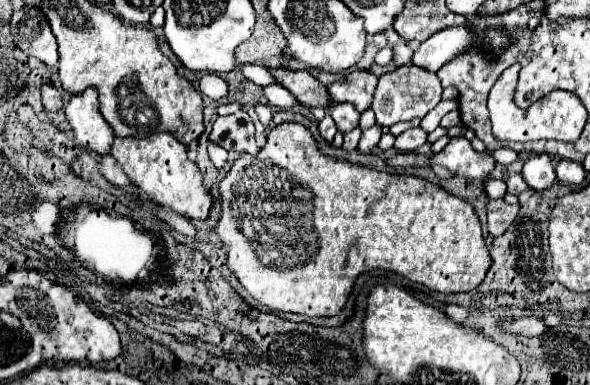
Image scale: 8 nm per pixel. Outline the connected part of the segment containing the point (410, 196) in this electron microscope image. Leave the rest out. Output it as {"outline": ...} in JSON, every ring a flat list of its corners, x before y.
{"outline":[[302,123,276,125,268,133,266,145,258,151,258,155,242,153,240,159,236,159,232,163,230,171,220,181,220,219,212,231,220,237,220,241,228,249,228,259,226,259,228,269,238,277,240,285,256,301,260,301,262,305,266,305,274,311,292,311,292,313,302,313,302,315,336,315,344,307,344,303,350,295,350,285,354,283,354,279,368,269,392,269,394,273,402,273,402,277,406,277,414,283,422,283,422,285,426,285,434,291,440,291,440,293,472,291,474,287,478,287,482,283,486,271,490,269,490,255,488,255,488,249,486,249,486,243,484,243,484,237,480,231,478,217,470,203,450,195,448,191,440,189,438,185,430,183,430,181,424,181,420,177,394,175,394,173,378,171,374,167,364,167,364,165,356,165,350,161,332,159,320,151,310,129]]}

